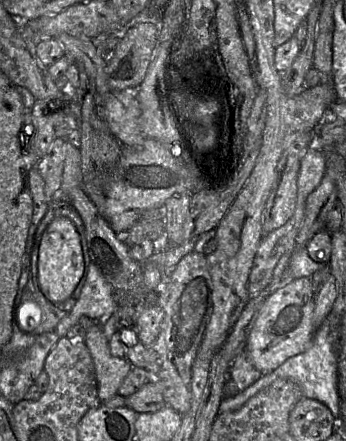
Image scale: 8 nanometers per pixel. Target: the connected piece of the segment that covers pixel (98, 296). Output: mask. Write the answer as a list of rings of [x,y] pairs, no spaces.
[[[90,263],[79,298],[68,314],[60,320],[55,332],[59,338],[66,336],[82,316],[99,319],[101,324],[104,324],[119,309],[112,286],[98,267],[94,263]]]

